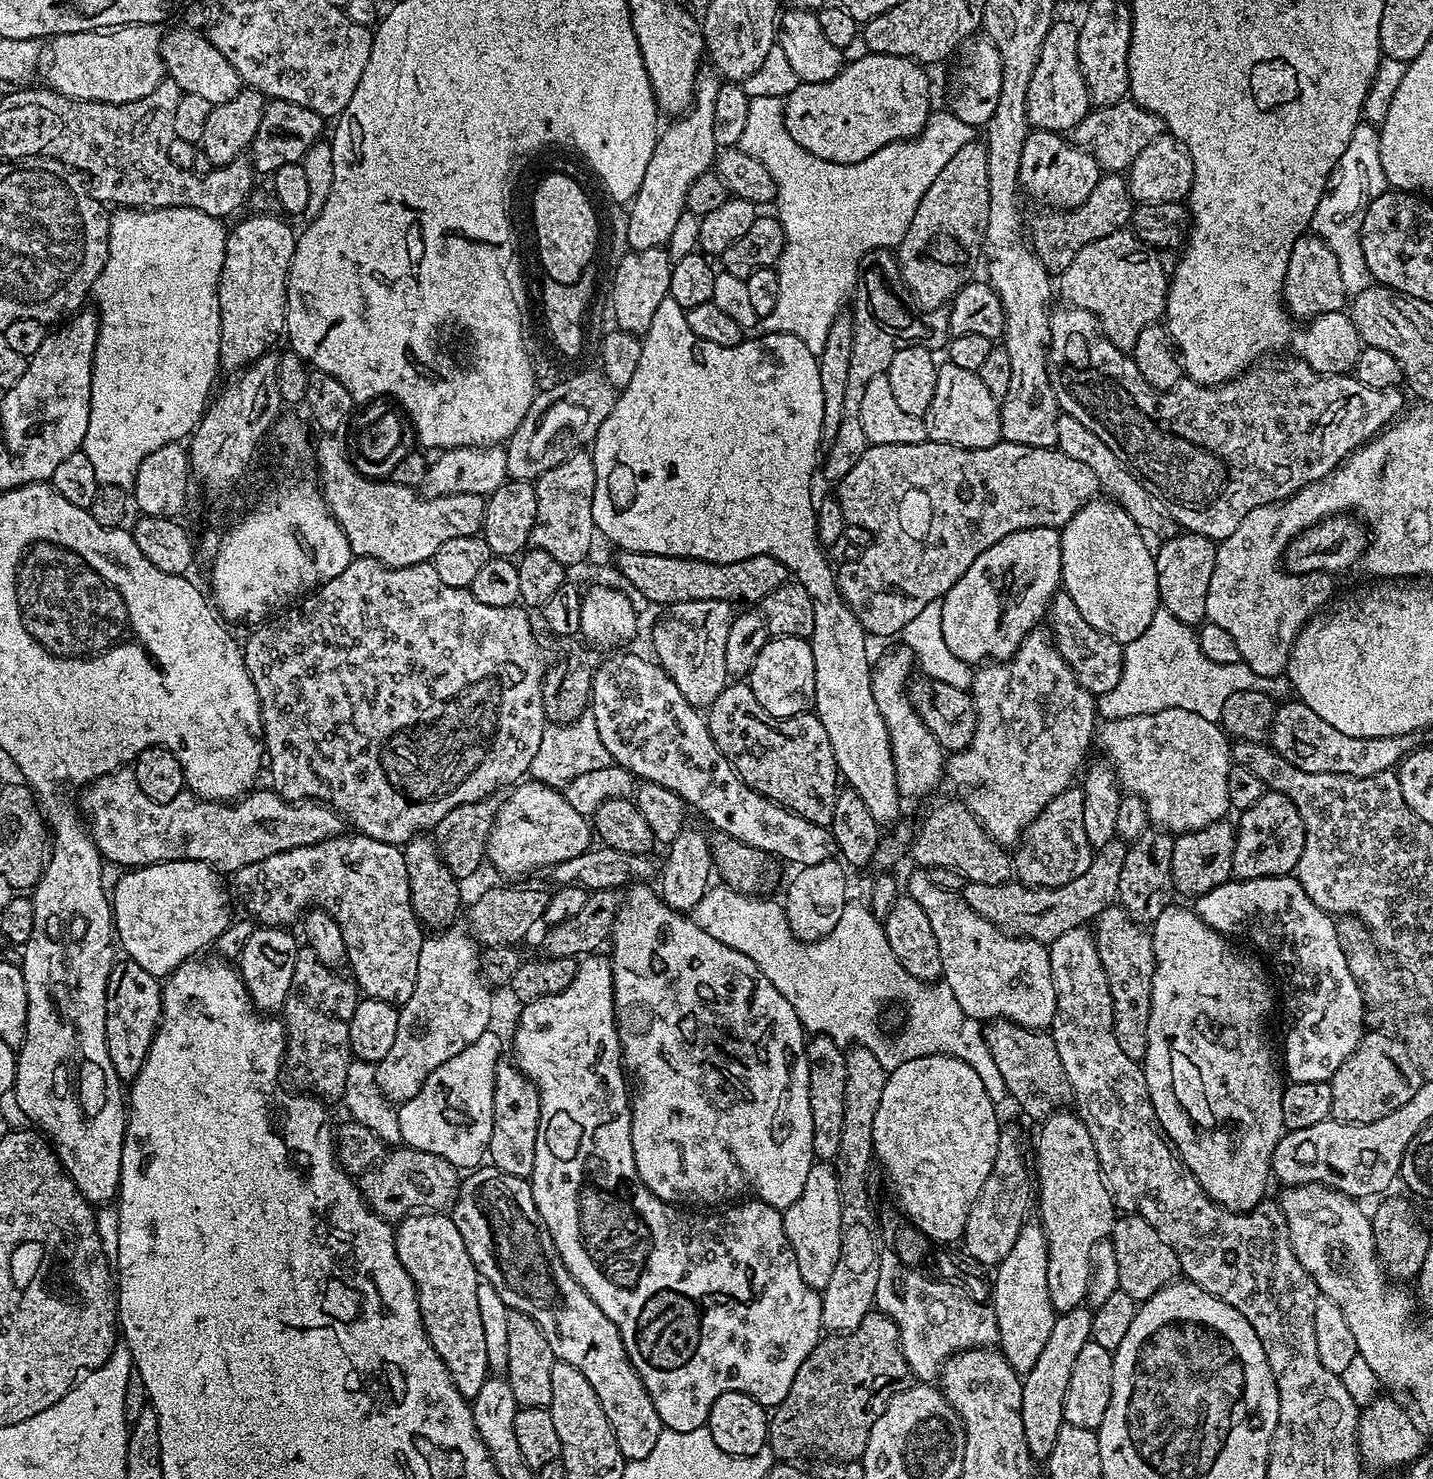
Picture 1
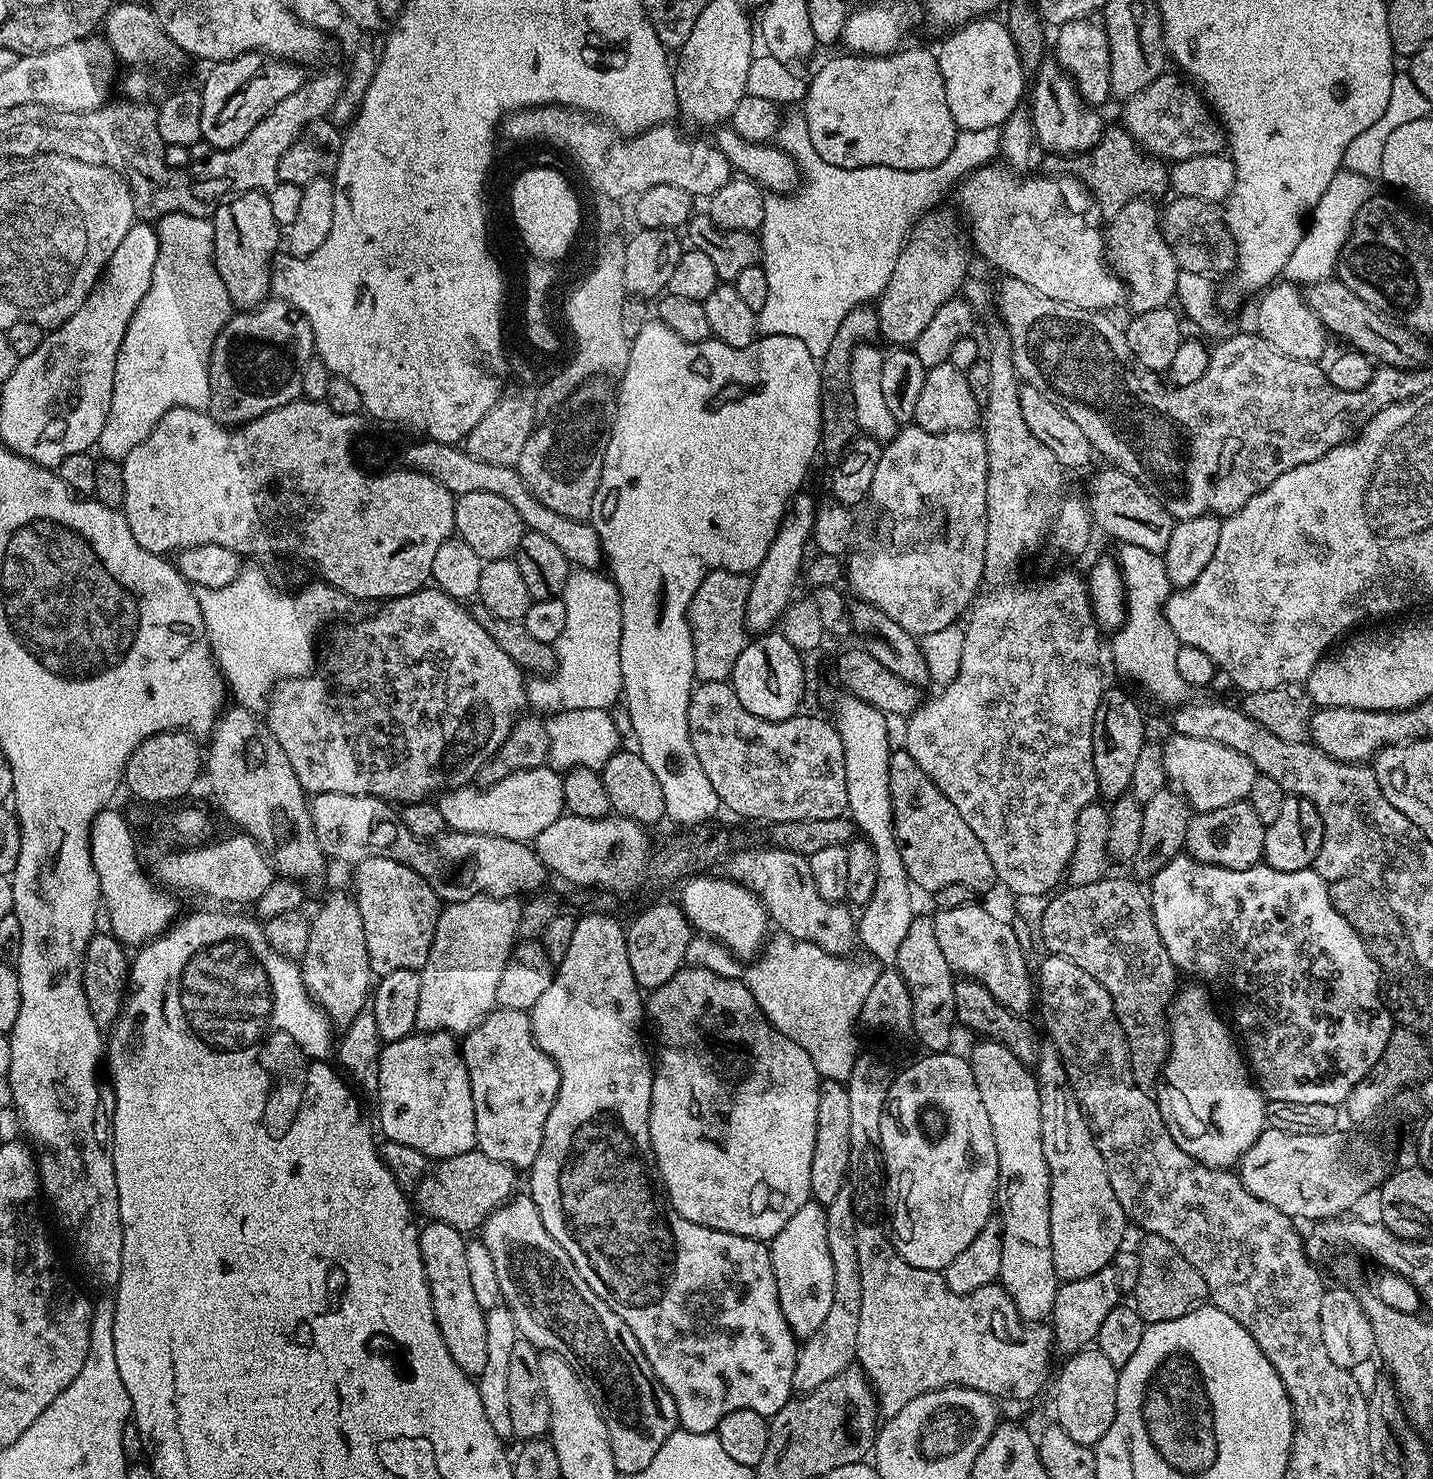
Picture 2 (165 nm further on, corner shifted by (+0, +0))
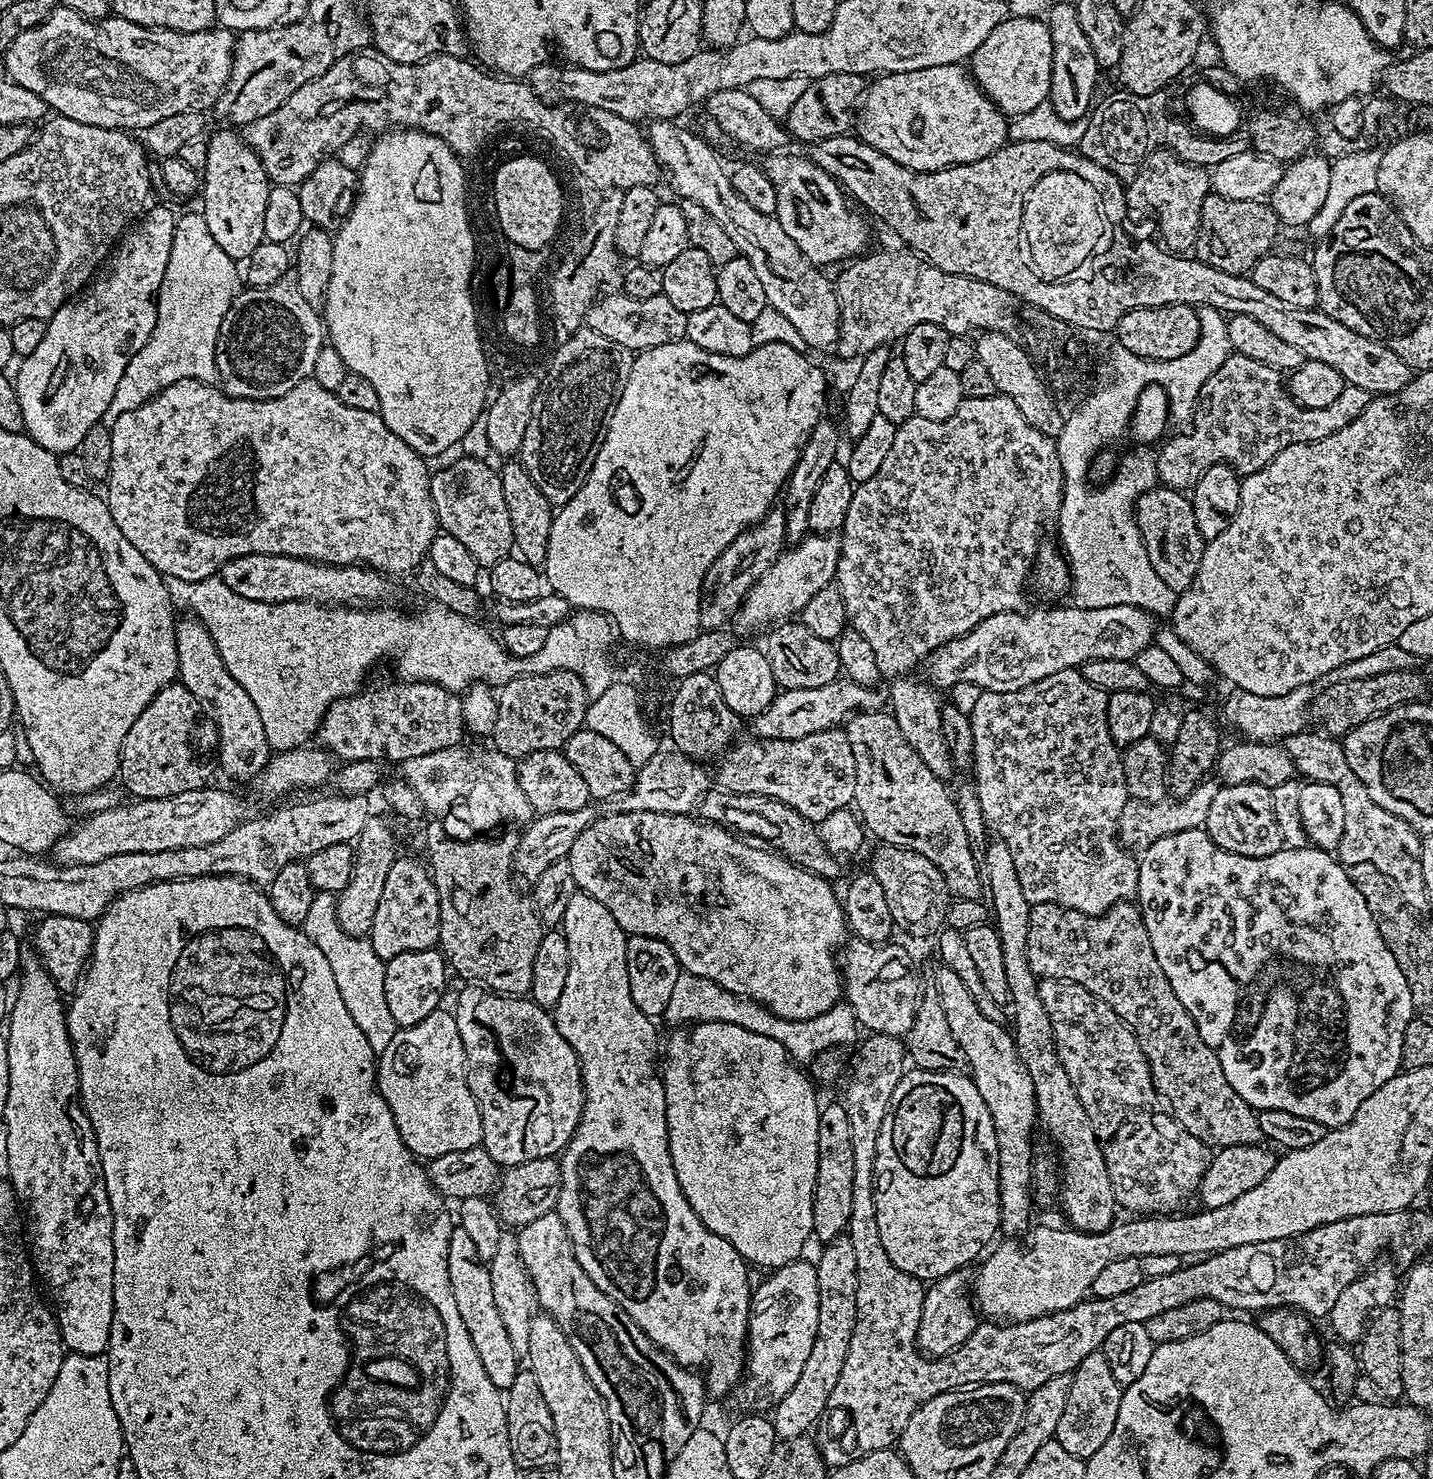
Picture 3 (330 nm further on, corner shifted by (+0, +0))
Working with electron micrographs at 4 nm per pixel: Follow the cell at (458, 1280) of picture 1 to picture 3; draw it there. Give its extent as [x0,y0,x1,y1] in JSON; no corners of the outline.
[446,1226,522,1390]

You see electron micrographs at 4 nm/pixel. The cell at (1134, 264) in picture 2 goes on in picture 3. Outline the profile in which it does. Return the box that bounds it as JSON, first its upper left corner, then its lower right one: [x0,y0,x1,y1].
[1126,150,1209,254]

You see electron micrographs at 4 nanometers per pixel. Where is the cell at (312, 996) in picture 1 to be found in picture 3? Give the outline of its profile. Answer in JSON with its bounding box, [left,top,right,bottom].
[336,815,398,937]

